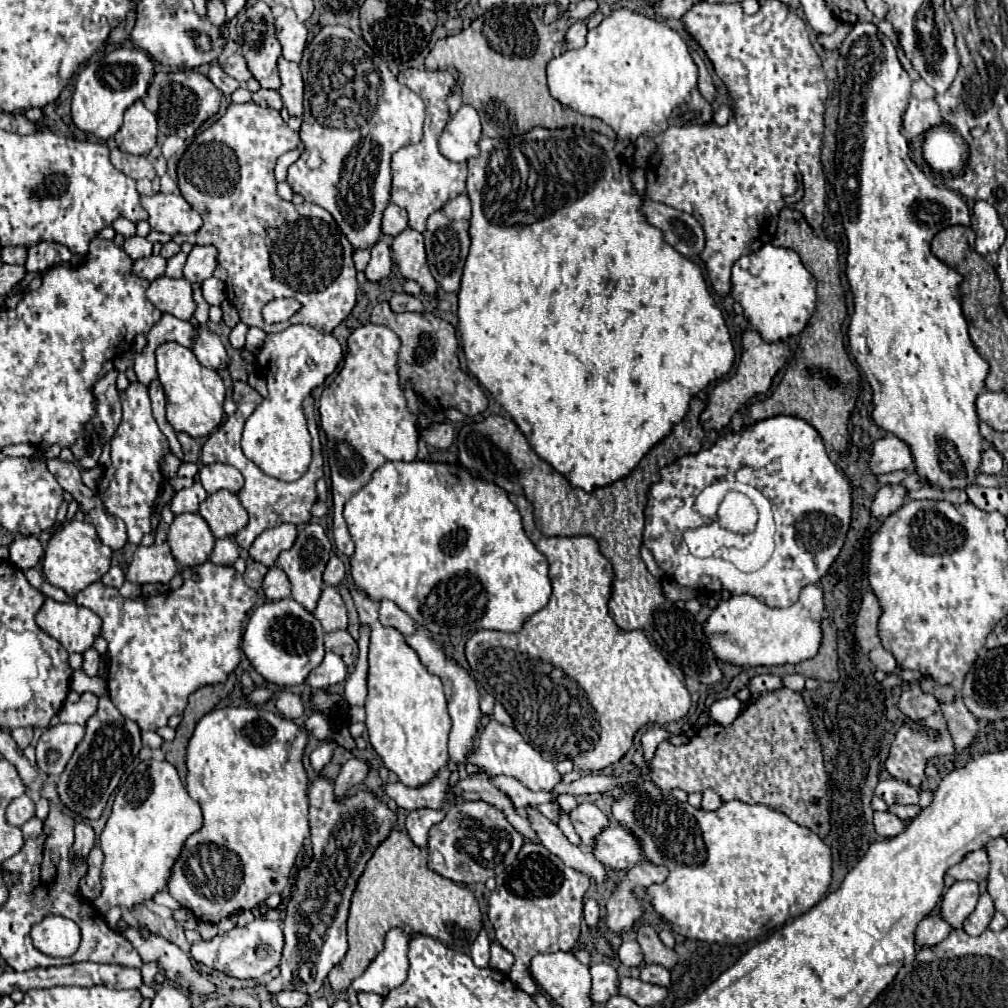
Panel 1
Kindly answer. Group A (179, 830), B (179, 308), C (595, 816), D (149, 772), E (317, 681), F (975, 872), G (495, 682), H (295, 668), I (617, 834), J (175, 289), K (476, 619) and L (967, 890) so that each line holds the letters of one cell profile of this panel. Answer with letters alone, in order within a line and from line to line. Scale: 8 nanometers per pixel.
A D
B J
C
E
F
G
H
I
K
L

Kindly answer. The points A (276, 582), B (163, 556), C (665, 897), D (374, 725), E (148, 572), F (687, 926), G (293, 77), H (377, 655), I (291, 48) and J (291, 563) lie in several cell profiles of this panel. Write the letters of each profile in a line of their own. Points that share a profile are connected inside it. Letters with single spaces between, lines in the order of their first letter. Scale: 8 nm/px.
A
B E
C F
D H
G
I
J

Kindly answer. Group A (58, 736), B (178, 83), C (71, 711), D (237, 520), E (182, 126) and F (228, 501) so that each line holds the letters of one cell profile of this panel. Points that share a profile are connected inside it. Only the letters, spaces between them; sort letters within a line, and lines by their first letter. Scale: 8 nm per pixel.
A
B E
C
D F

